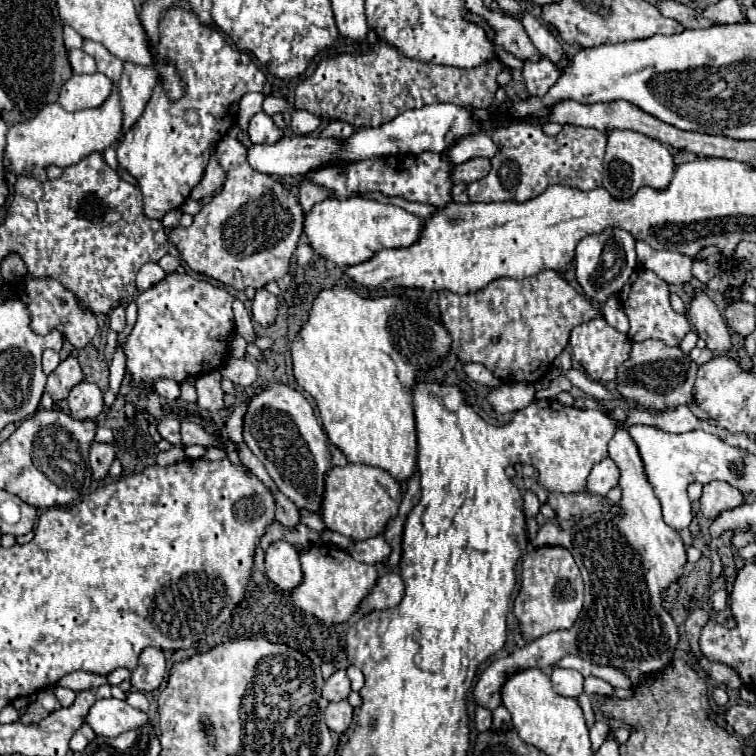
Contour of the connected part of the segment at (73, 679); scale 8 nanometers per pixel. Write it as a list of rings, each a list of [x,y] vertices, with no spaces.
[[[74,671],[74,673],[64,675],[58,681],[58,685],[70,687],[76,693],[86,691],[86,689],[92,689],[92,687],[100,687],[104,683],[106,683],[106,677],[104,675],[96,675],[96,673],[88,673],[88,671]]]

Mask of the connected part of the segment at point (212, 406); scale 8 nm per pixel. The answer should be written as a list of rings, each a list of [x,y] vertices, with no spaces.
[[[218,371],[214,373],[206,373],[202,377],[196,379],[196,391],[198,391],[198,407],[208,411],[208,413],[216,413],[226,409],[224,405],[224,391],[220,387],[222,375]]]

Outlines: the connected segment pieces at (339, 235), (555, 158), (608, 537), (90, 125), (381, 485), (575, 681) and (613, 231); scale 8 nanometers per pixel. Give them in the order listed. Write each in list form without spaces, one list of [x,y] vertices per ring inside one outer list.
[[[362,197],[344,201],[324,199],[322,203],[316,203],[312,207],[304,221],[304,233],[308,235],[314,251],[342,267],[370,261],[382,249],[410,247],[420,239],[422,227],[424,219],[408,213],[406,209]]]
[[[514,121],[498,131],[492,131],[492,139],[494,143],[500,143],[500,153],[492,159],[490,173],[484,179],[468,185],[470,201],[526,203],[542,195],[550,185],[576,187],[580,191],[602,185],[606,133],[598,129],[564,125],[556,137],[550,137],[534,121]]]
[[[618,429],[608,443],[608,455],[622,471],[620,507],[626,515],[590,515],[576,521],[570,529],[560,529],[556,523],[548,521],[532,541],[536,547],[562,545],[574,555],[586,587],[580,617],[572,629],[548,633],[516,653],[494,661],[476,683],[474,699],[478,705],[496,709],[502,703],[502,687],[510,675],[532,667],[544,669],[560,661],[564,655],[578,655],[600,665],[606,661],[616,669],[640,669],[644,673],[662,671],[672,663],[680,633],[670,611],[662,605],[662,593],[684,577],[686,545],[680,533],[664,523],[660,501],[654,495],[638,447],[628,431]]]
[[[114,87],[112,97],[98,109],[84,109],[84,111],[68,113],[62,109],[60,103],[50,103],[42,107],[32,119],[12,125],[6,137],[8,141],[6,157],[10,159],[12,171],[16,175],[22,175],[22,173],[30,175],[32,165],[68,167],[82,161],[86,155],[94,151],[108,149],[114,141],[120,139],[122,135],[120,129],[122,129],[122,109],[120,109],[116,87]]]
[[[348,463],[346,467],[332,467],[330,475],[326,475],[326,511],[322,511],[322,521],[330,531],[342,533],[354,541],[364,541],[388,529],[388,523],[398,515],[400,503],[402,485],[388,471]]]
[[[554,669],[552,687],[562,697],[578,697],[582,693],[584,677],[574,669]]]
[[[608,227],[598,235],[586,235],[578,247],[576,247],[576,279],[582,285],[588,299],[594,303],[604,303],[612,293],[618,293],[624,283],[630,279],[630,275],[636,271],[636,251],[634,251],[636,239],[616,227]]]

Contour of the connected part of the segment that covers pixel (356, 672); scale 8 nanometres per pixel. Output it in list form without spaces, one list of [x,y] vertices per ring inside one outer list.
[[[350,665],[350,667],[346,669],[346,673],[348,673],[350,681],[352,681],[352,689],[354,689],[354,691],[360,691],[362,685],[364,685],[364,675],[362,675],[362,671],[360,671],[358,667]]]

